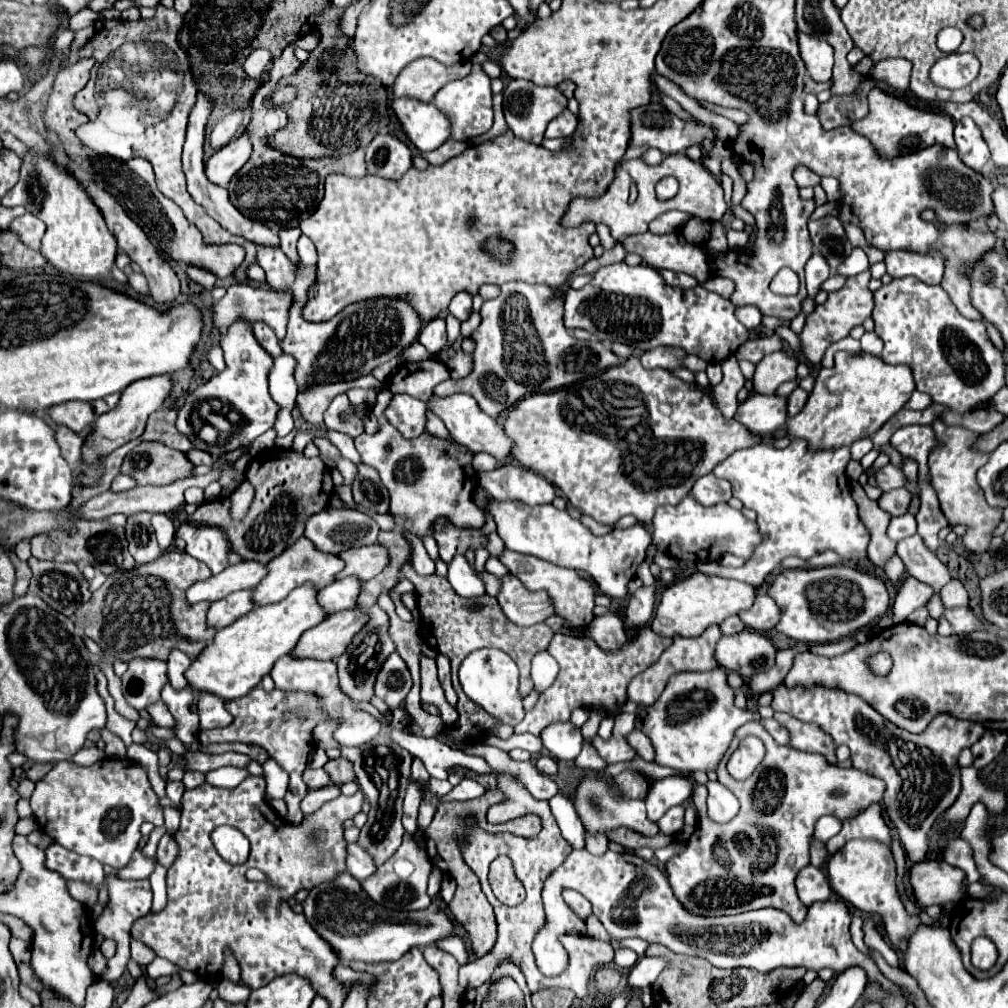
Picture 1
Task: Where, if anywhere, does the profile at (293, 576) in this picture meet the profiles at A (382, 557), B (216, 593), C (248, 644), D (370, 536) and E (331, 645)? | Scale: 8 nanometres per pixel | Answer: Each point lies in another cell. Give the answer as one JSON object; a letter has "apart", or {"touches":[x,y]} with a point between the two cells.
{"A":{"touches":[343,565]},"B":{"touches":[263,578]},"C":{"touches":[290,593]},"D":{"touches":[318,547]},"E":"apart"}

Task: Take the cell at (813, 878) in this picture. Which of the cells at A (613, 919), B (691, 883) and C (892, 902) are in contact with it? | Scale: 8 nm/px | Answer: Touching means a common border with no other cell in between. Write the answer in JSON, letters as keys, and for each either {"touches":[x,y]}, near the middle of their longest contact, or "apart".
{"A":{"touches":[821,899]},"B":{"touches":[796,887]},"C":{"touches":[828,883]}}

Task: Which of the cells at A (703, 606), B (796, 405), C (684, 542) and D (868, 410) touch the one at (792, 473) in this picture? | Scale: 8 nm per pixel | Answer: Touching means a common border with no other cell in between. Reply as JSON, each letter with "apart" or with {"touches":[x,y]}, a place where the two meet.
{"A":{"touches":[728,577]},"B":"apart","C":{"touches":[759,542]},"D":{"touches":[820,447]}}

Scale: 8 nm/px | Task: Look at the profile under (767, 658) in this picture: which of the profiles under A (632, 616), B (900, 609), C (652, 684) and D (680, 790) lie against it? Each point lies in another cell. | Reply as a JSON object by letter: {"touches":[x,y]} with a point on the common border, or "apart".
{"A":"apart","B":"apart","C":{"touches":[714,650]},"D":"apart"}

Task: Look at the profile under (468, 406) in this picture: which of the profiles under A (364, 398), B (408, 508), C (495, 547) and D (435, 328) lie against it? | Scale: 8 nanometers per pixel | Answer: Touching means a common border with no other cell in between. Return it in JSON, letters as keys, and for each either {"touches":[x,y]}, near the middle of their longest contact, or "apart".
{"A":"apart","B":{"touches":[463,445]},"C":"apart","D":"apart"}

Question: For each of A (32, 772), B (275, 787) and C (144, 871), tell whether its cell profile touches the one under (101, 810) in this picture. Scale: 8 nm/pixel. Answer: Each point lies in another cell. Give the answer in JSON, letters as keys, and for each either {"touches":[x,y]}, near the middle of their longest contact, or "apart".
{"A":{"touches":[45,774]},"B":"apart","C":{"touches":[127,862]}}

